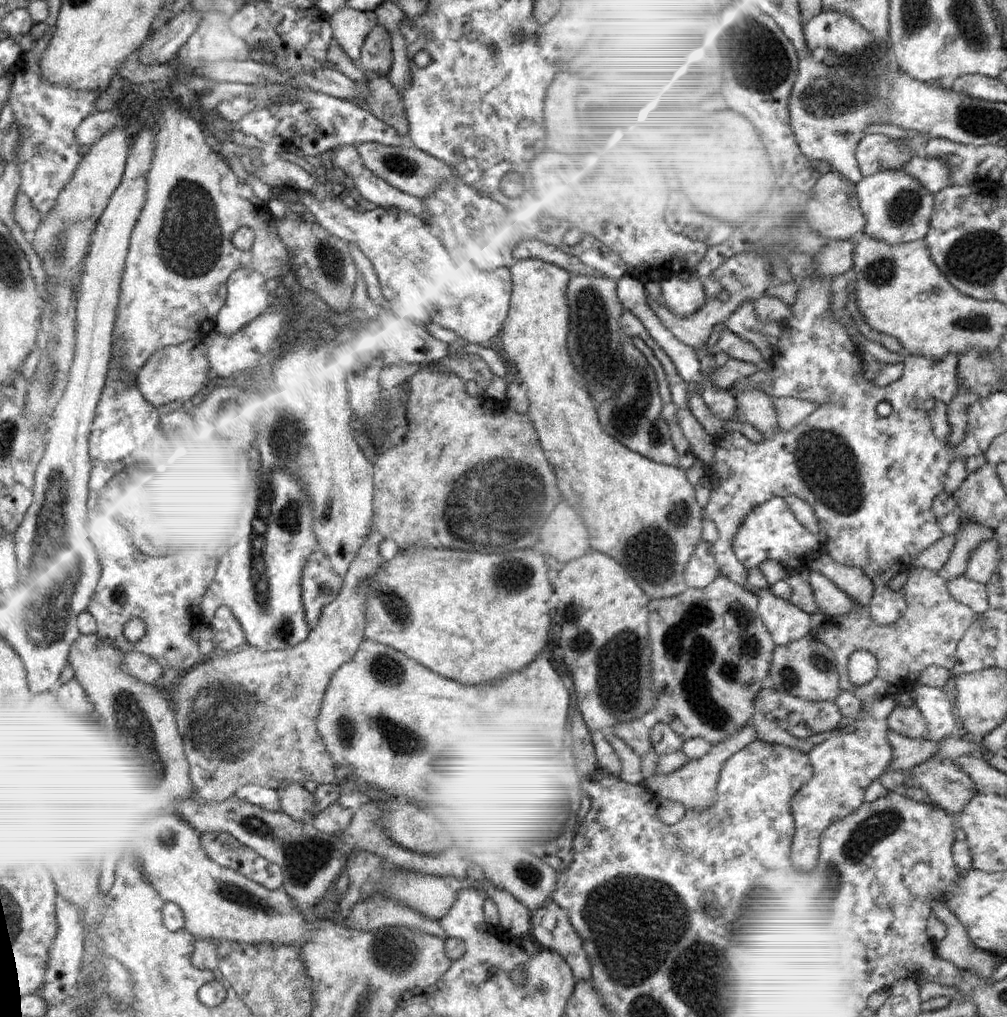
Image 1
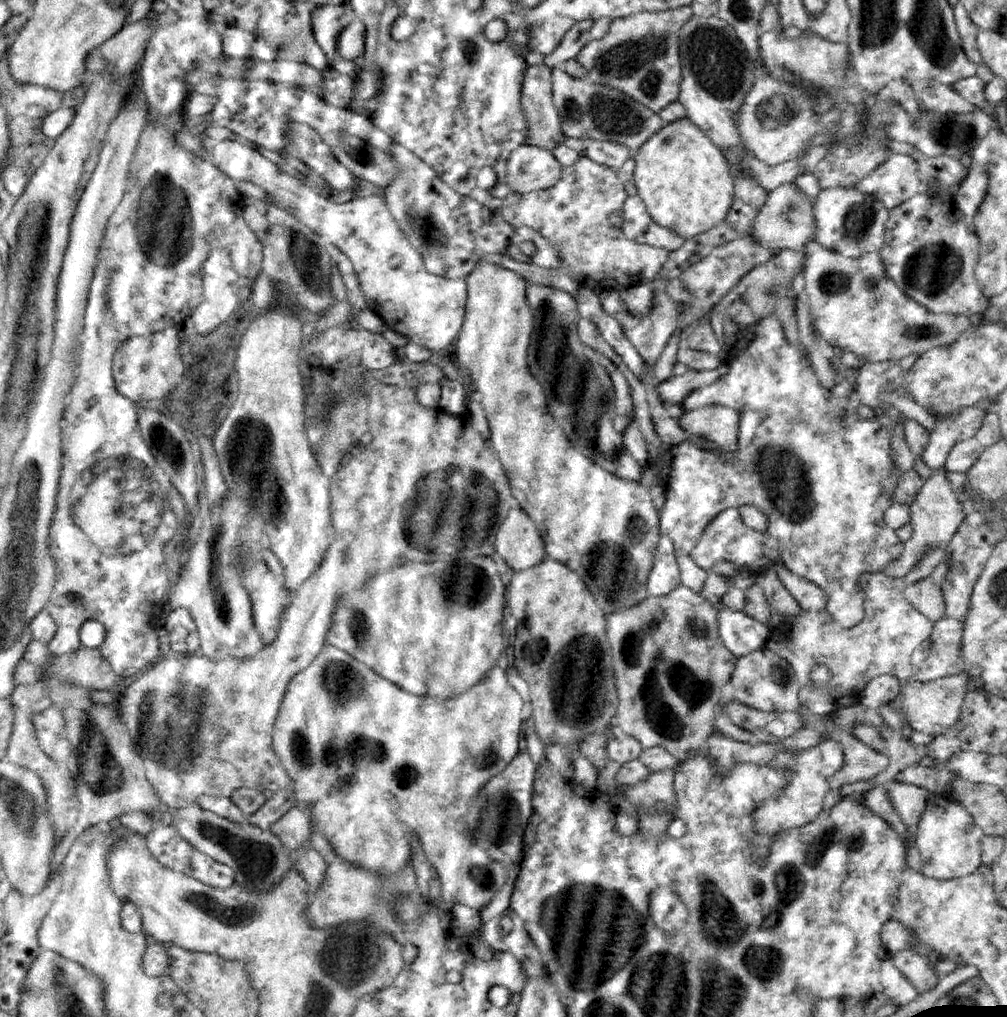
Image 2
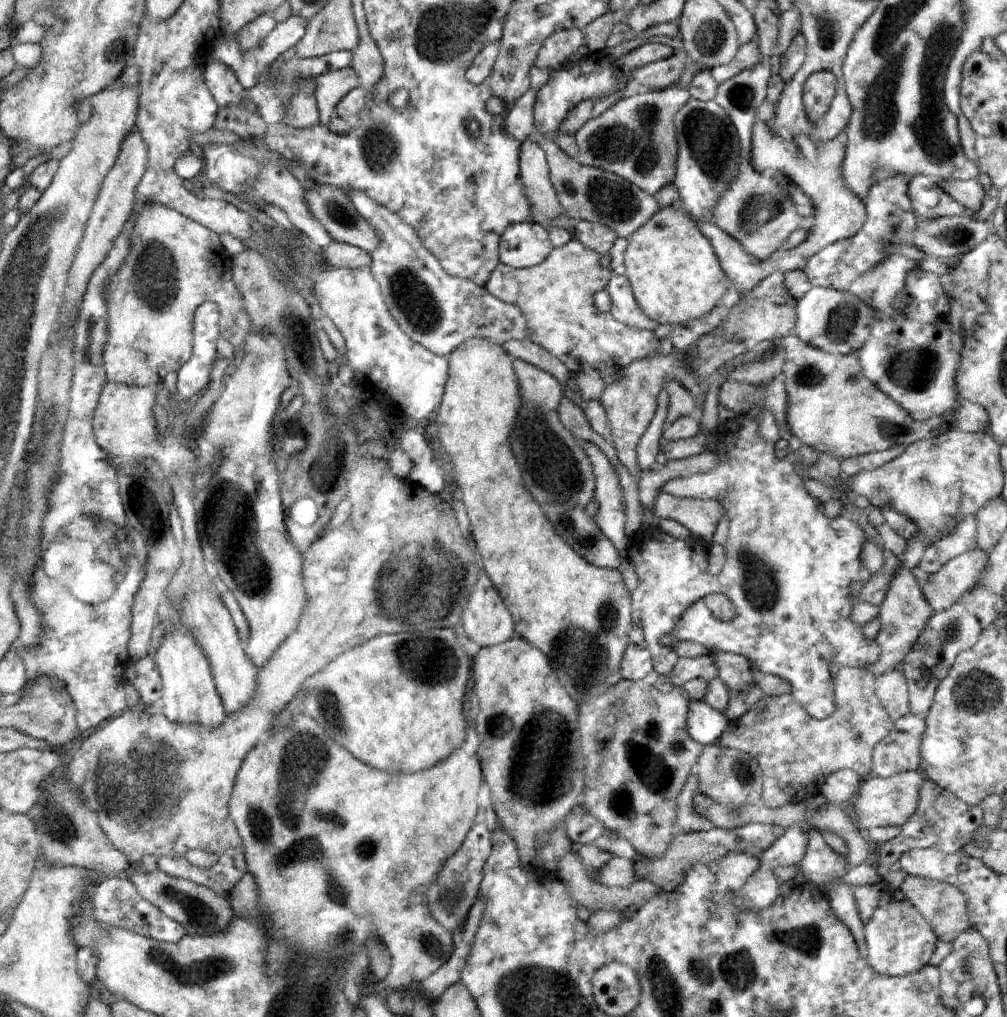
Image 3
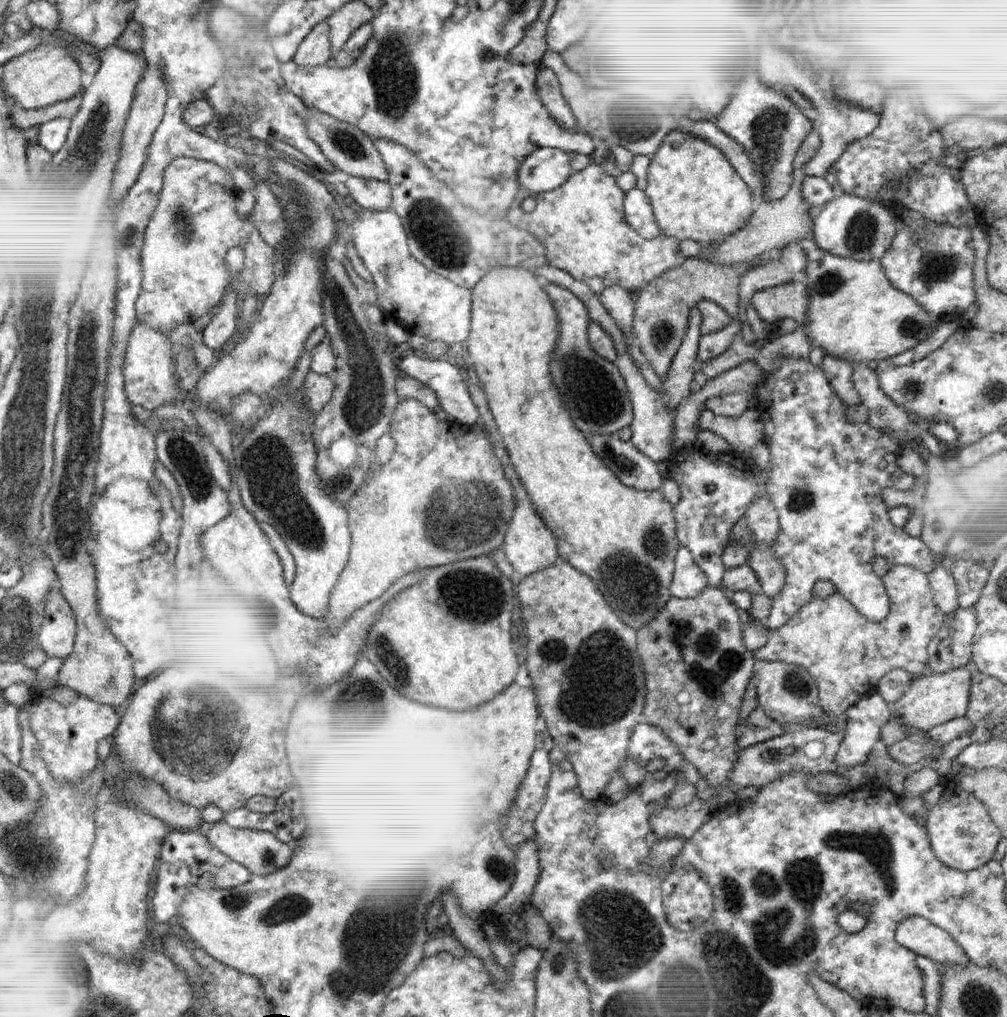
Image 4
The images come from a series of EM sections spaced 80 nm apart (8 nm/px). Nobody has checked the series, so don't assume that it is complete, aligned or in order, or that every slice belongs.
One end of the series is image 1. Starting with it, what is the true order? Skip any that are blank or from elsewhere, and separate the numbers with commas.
1, 2, 3, 4

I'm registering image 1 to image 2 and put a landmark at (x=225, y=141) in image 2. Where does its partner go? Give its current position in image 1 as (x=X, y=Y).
(x=251, y=148)

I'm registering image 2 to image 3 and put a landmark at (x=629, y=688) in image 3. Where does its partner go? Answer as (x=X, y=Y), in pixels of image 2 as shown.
(x=664, y=604)

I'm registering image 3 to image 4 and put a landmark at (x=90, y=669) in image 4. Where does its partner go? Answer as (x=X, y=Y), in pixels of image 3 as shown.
(x=38, y=712)

